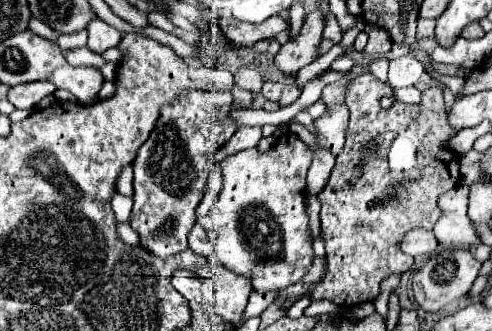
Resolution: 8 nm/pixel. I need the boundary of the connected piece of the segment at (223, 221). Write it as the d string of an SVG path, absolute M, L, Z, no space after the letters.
M330 104L330 106L326 106L324 114L318 120L314 120L316 146L308 146L296 134L288 132L287 128L286 134L278 129L275 132L278 140L270 150L262 152L258 148L248 148L248 150L228 156L220 164L224 188L218 194L218 200L210 210L210 226L214 232L214 252L220 264L250 278L256 292L282 290L282 288L296 284L308 274L316 258L312 250L312 242L310 242L310 222L308 222L308 212L306 212L306 170L310 168L316 148L328 150L334 156L342 152L344 132L348 128L350 116L346 104Z

